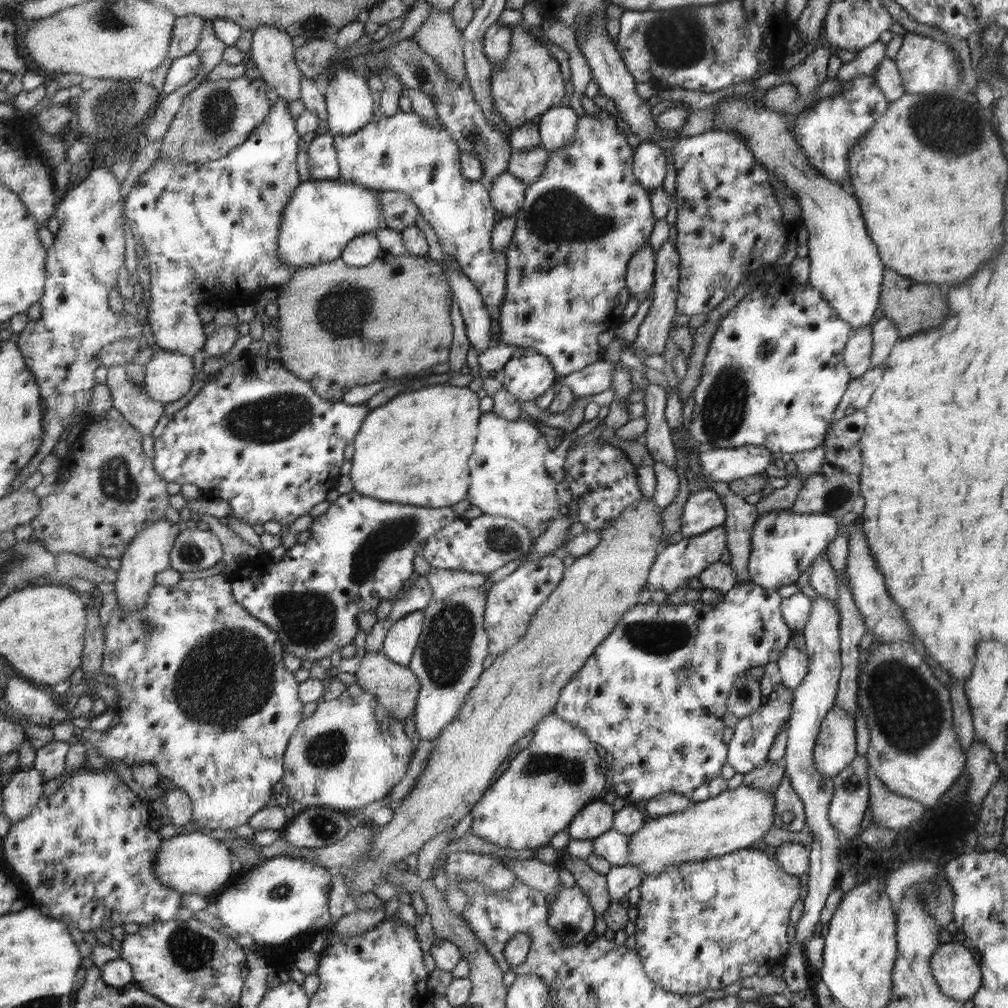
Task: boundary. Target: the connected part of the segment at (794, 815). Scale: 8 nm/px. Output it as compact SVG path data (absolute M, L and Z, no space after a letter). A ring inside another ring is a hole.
M788 776L782 778L774 796L776 796L774 826L790 832L800 832L805 827L804 805Z

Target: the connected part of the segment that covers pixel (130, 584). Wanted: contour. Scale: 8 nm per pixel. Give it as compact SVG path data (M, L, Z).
M167 519L154 521L154 523L146 526L143 531L140 531L126 547L125 554L119 558L121 566L114 581L118 607L124 609L124 614L126 614L126 611L140 609L142 603L146 601L146 597L150 595L150 591L158 586L158 572L165 571L172 566L169 556L182 527L183 525L170 523Z

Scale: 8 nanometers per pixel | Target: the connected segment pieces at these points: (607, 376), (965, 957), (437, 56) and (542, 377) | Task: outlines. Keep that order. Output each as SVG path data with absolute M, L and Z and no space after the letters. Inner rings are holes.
M599 361L590 364L590 367L572 372L572 375L564 376L559 384L568 385L572 389L575 398L600 394L600 392L610 388L614 368L615 364L612 362Z
M954 940L941 944L930 959L938 989L952 1000L965 1002L981 988L981 968L966 943Z
M451 9L430 10L428 18L413 34L414 40L433 57L440 69L456 85L464 79L464 58L462 58L462 31L454 25Z
M524 347L522 353L517 353L513 360L504 366L504 378L502 387L516 397L518 402L530 402L542 396L556 380L555 370L552 370L552 362L548 361L541 353L530 347Z

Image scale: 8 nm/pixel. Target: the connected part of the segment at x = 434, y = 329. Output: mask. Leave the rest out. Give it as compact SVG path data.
M387 252L371 263L368 267L350 267L341 259L334 260L330 263L318 264L302 268L294 272L287 284L284 284L276 291L279 292L278 300L278 323L277 328L280 331L278 338L278 361L282 366L292 374L297 374L302 380L309 381L314 390L326 400L342 401L344 386L364 386L388 378L408 378L410 375L416 377L424 376L430 373L431 368L442 363L448 362L450 358L450 346L452 346L452 322L450 322L450 308L452 308L452 296L448 282L442 280L440 276L440 267L427 257L416 256L393 256Z

